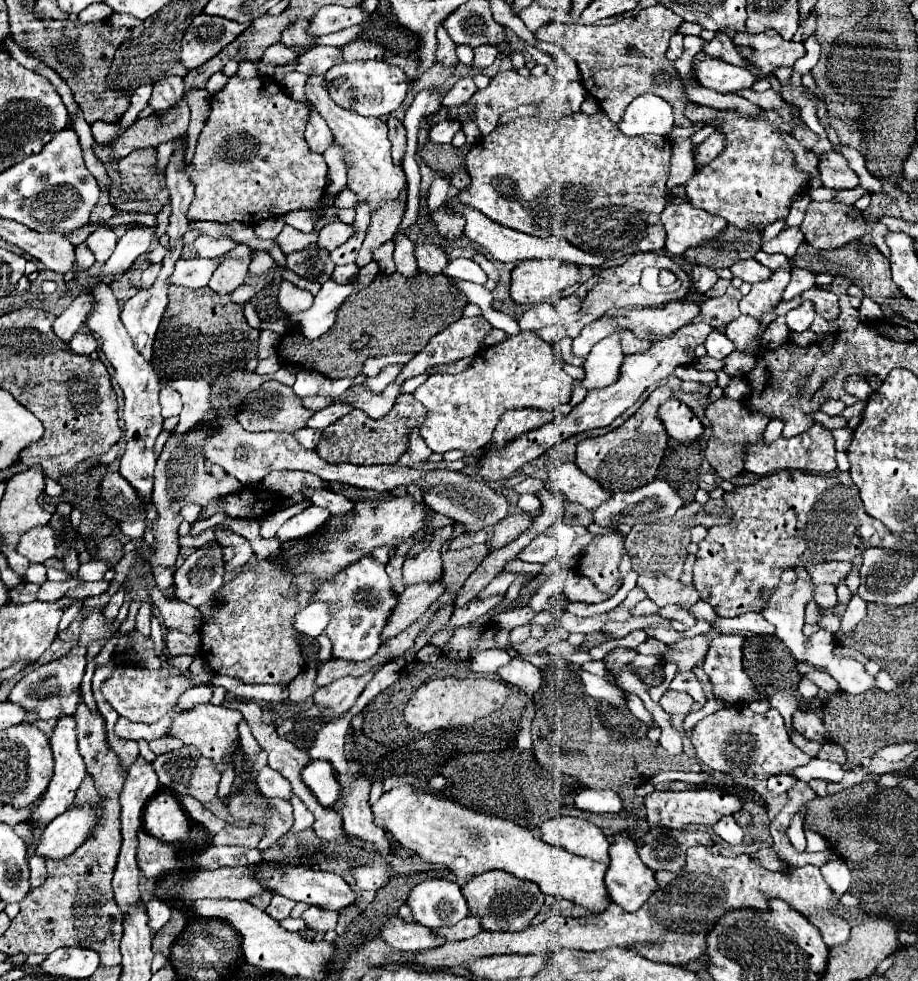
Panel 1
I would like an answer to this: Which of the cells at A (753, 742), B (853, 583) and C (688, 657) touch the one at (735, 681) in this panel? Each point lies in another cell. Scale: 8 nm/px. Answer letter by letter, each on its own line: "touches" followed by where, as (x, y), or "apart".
A: touches (735, 705)
B: apart
C: touches (708, 649)

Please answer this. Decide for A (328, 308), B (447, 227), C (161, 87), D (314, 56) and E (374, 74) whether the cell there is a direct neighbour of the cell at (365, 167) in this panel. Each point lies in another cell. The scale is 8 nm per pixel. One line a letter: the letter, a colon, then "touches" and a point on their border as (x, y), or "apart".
A: apart
B: apart
C: apart
D: touches (316, 74)
E: touches (345, 107)

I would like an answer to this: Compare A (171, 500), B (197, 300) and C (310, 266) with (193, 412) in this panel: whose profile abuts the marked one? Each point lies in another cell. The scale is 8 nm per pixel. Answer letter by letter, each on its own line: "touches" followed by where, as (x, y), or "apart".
A: touches (187, 430)
B: touches (188, 377)
C: apart

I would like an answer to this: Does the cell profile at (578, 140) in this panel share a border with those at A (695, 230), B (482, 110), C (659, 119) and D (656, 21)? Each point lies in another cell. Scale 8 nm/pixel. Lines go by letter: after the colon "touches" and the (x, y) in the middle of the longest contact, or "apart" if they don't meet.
A: touches (663, 225)
B: touches (491, 132)
C: touches (641, 134)
D: touches (608, 117)

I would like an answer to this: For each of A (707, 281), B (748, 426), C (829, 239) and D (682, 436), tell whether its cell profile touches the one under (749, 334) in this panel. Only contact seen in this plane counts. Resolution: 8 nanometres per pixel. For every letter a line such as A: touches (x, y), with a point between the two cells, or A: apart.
A: apart
B: apart
C: apart
D: apart

